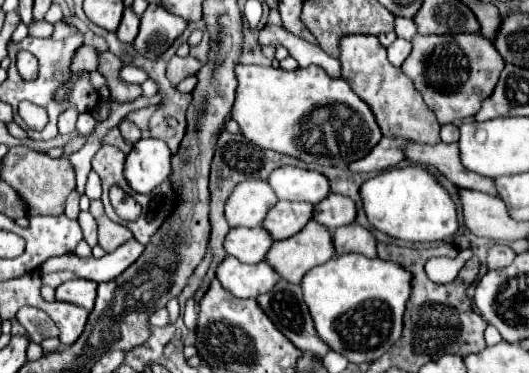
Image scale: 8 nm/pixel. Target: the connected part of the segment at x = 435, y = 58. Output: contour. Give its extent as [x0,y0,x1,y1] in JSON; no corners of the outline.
[401,33,503,123]

